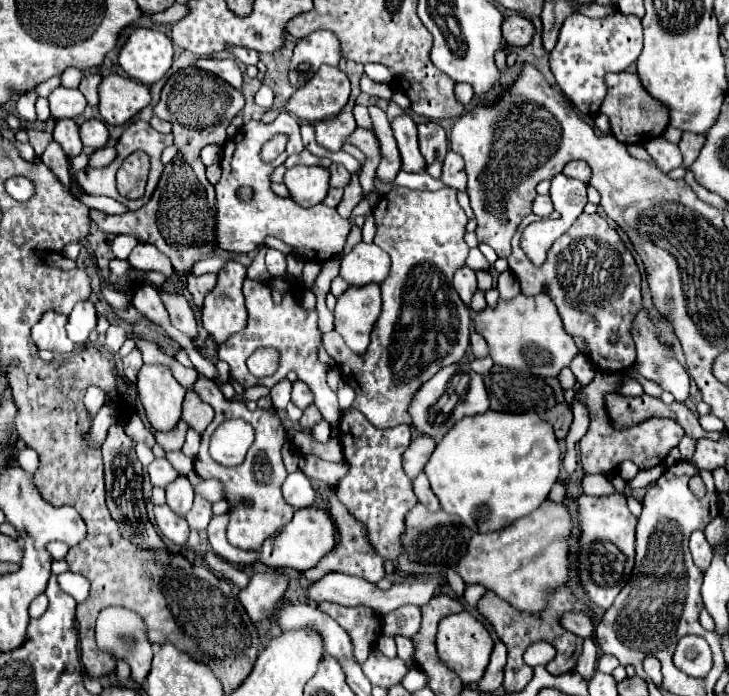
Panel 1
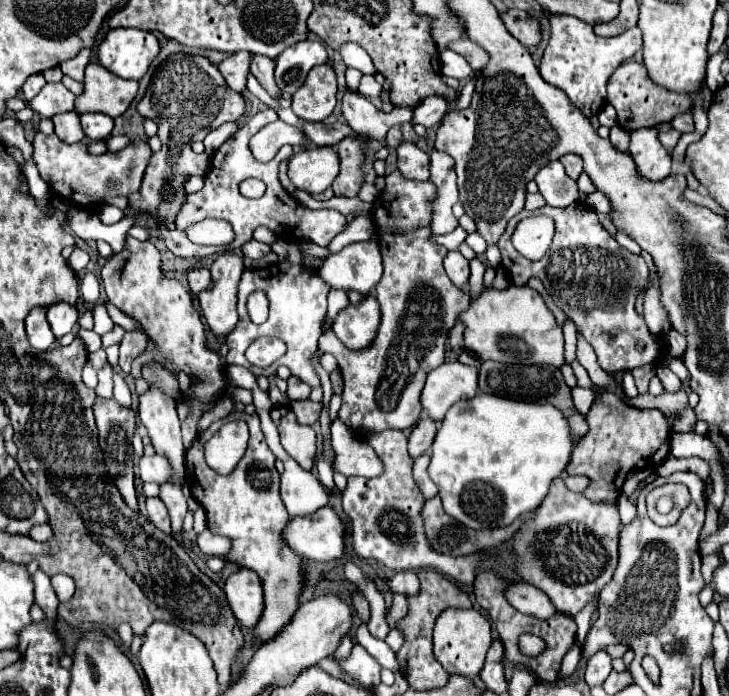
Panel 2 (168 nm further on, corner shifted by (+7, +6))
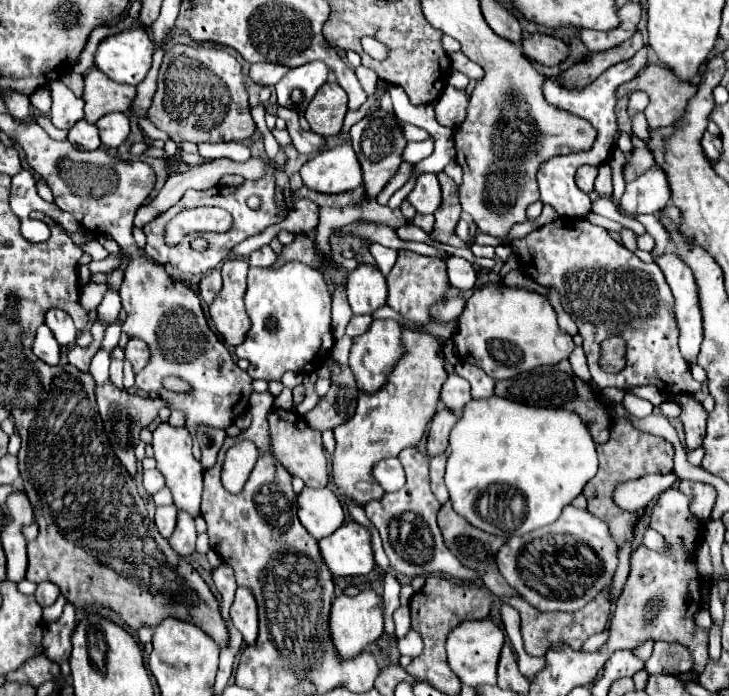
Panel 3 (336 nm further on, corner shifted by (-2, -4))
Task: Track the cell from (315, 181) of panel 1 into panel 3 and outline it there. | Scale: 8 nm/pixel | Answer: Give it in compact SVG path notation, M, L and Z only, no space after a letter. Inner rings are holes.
M340 144L332 150L318 152L302 166L300 176L304 186L322 194L348 192L362 184L362 168L352 144Z

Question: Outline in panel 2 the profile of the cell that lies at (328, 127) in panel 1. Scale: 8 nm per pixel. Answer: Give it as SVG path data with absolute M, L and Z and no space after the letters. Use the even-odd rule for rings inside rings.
M281 120L263 126L249 142L251 152L259 162L273 160L277 150L285 144L303 146L303 144L307 144L307 138L305 138L305 134L301 134L299 126L289 126Z

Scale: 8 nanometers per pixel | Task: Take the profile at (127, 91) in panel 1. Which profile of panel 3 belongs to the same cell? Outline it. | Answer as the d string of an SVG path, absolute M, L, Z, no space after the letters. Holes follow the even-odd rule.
M92 68L84 76L84 118L88 122L96 122L104 114L110 112L128 112L130 104L136 96L134 86L126 84L114 84L104 72L98 72L98 68Z

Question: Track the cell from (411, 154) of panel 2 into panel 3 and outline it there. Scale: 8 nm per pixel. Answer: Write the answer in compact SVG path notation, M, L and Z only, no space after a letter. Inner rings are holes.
M422 174L406 198L418 214L434 214L440 206L440 184L434 174Z

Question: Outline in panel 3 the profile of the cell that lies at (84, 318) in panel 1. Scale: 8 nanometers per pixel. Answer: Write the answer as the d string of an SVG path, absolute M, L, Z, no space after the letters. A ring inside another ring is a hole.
M58 308L48 310L46 318L44 318L44 324L52 330L52 334L54 334L54 338L58 340L60 346L74 344L74 340L78 336L78 330L74 328L72 318L64 310L58 310Z

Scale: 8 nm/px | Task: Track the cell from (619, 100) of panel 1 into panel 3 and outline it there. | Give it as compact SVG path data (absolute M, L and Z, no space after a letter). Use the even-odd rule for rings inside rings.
M650 64L642 70L640 76L630 80L628 84L618 88L618 98L626 92L644 90L650 96L650 104L644 114L648 126L672 126L684 112L686 102L696 94L696 86L690 82L682 82L670 72L670 68L660 64Z

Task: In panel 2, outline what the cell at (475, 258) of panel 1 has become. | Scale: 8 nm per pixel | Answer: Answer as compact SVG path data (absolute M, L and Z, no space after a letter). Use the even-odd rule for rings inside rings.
M459 226L459 228L453 230L451 234L433 235L432 240L439 242L441 246L445 246L447 250L459 250L459 246L465 242L465 238L467 238L467 232Z

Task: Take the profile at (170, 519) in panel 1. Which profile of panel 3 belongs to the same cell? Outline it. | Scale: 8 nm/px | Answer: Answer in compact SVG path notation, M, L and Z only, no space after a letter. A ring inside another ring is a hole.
M162 506L162 508L156 508L156 516L154 516L154 522L158 526L158 532L168 538L172 532L174 532L174 526L176 526L176 506Z

